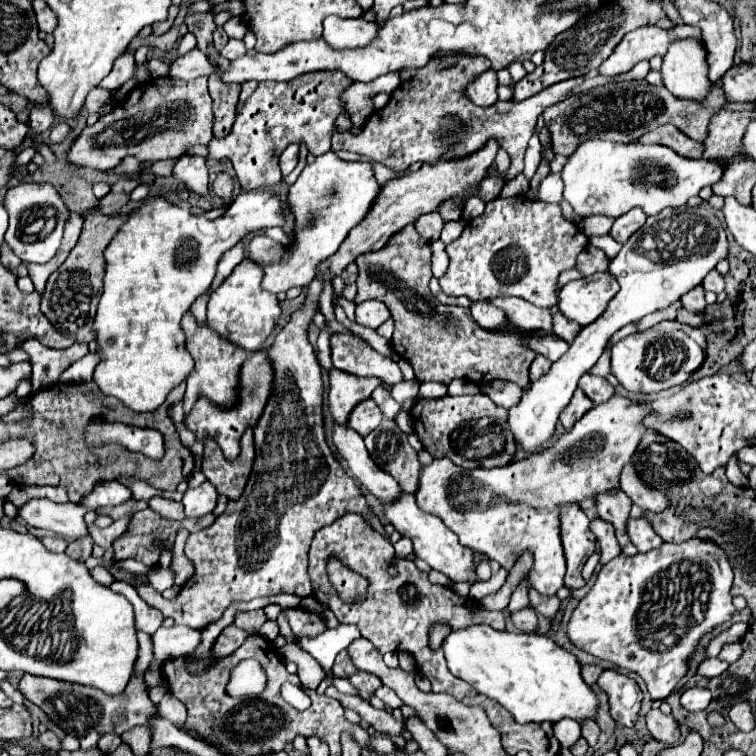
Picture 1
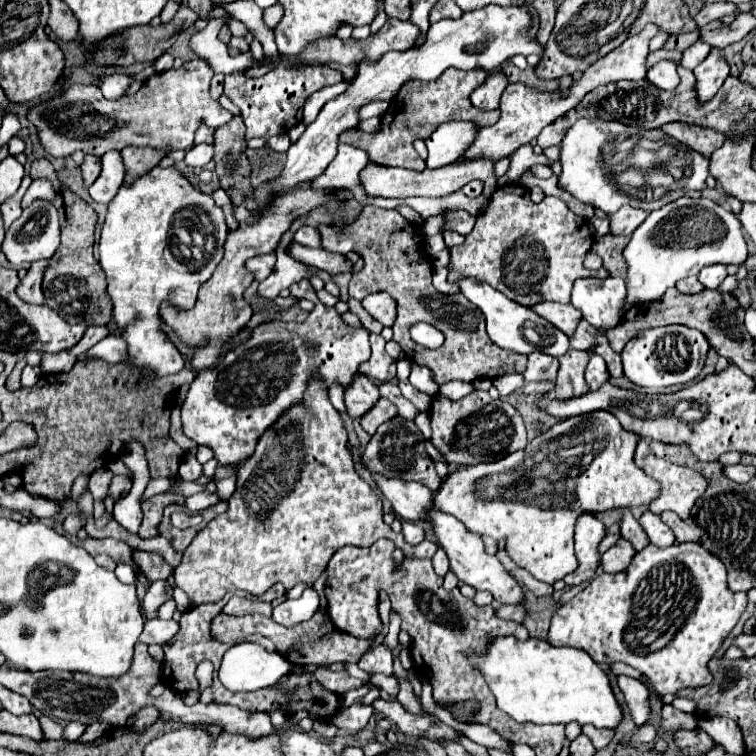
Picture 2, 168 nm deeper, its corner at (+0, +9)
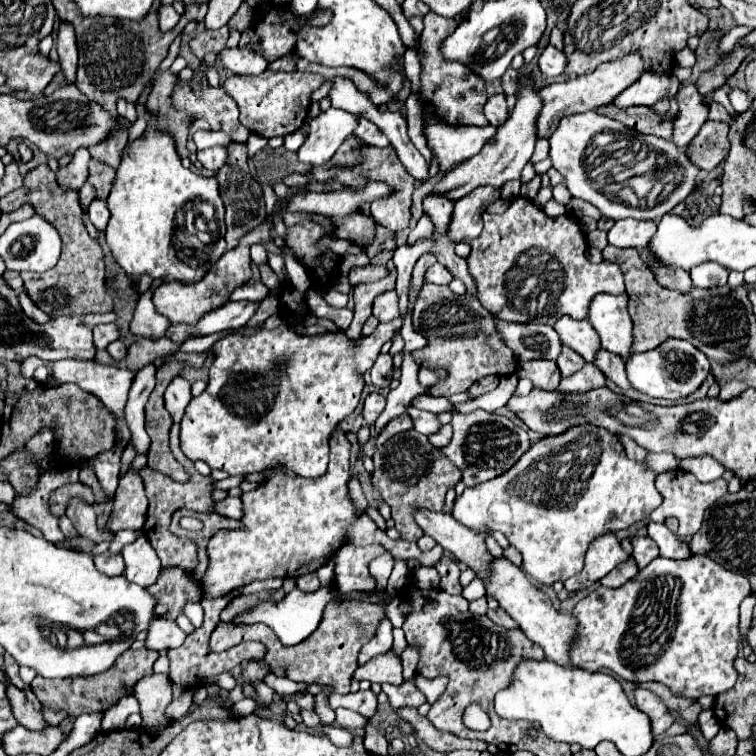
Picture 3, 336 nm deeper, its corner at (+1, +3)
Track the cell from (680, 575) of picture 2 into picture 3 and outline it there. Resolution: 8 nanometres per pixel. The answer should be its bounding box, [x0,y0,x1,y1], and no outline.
[570,556,752,698]

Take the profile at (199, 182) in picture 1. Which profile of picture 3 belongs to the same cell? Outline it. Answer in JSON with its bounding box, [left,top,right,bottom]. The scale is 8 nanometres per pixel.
[198,148,228,172]

